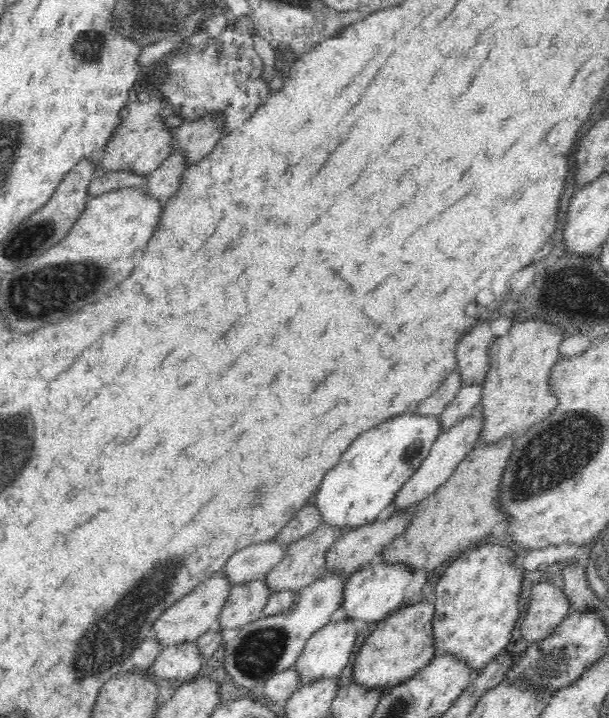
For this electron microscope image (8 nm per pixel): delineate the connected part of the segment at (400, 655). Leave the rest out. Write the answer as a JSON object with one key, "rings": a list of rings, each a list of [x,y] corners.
{"rings":[[[422,601],[403,604],[382,621],[362,642],[352,664],[352,678],[358,686],[365,689],[380,689],[399,685],[408,680],[417,670],[425,667],[435,656],[433,650],[431,618],[433,603]]]}

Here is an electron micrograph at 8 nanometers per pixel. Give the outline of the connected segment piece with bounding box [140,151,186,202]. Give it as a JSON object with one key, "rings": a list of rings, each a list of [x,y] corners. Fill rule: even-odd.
{"rings":[[[172,152],[146,177],[145,184],[140,189],[143,189],[148,198],[165,202],[177,189],[179,176],[184,169],[186,166],[181,154]]]}

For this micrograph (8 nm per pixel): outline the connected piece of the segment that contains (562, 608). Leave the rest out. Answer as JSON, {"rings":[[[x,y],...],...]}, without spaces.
{"rings":[[[550,580],[542,581],[530,588],[530,602],[526,606],[524,618],[518,624],[518,630],[522,634],[526,644],[546,638],[569,614],[569,604],[561,593],[561,587],[554,586]]]}

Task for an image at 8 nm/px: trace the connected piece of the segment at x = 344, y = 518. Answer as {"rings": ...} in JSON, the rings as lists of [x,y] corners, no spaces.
{"rings":[[[411,410],[360,434],[317,486],[312,506],[316,507],[320,524],[349,530],[383,516],[396,492],[420,466],[440,434],[437,418],[416,416]]]}

